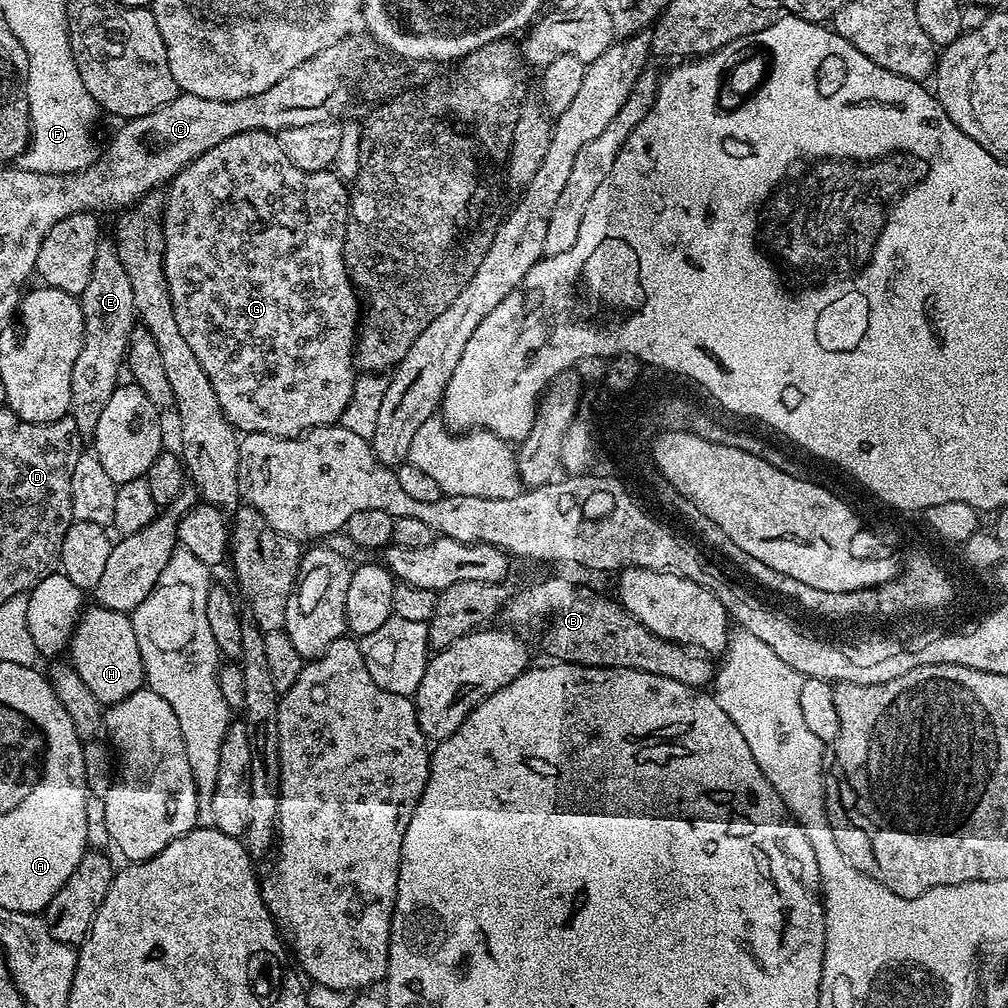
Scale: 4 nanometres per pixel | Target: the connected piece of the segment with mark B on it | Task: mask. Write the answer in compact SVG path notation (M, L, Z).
M544 580L541 584L532 584L521 592L513 591L508 603L502 609L502 616L509 620L516 630L528 628L531 624L540 624L548 620L548 629L544 632L545 657L565 664L585 664L587 668L629 668L642 670L646 674L658 674L662 678L674 678L674 682L682 682L691 688L703 689L714 680L714 664L707 655L693 650L683 644L675 644L669 640L658 638L642 622L637 620L620 605L619 599L608 596L595 596L588 588L579 588L576 584L567 584L564 580Z

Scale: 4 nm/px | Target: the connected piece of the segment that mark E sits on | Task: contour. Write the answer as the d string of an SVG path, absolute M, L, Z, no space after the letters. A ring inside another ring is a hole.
M101 243L94 254L94 270L86 290L79 296L84 337L82 350L78 350L78 359L74 361L74 370L70 374L69 413L78 426L81 437L95 437L98 418L110 402L110 394L121 383L122 369L126 364L128 343L133 328L137 327L138 317L134 306L134 290L130 287L130 278L126 278L126 268L118 258L111 243Z

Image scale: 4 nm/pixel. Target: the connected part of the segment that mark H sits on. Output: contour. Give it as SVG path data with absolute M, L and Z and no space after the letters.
M99 606L85 607L70 641L72 669L86 682L86 687L101 706L111 706L130 698L145 687L142 650L138 650L138 637L134 635L131 615Z

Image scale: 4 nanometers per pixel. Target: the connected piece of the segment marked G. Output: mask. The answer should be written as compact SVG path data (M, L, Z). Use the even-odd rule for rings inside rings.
M262 130L234 134L234 138L218 142L218 146L206 150L206 154L190 162L190 166L182 169L167 185L164 206L164 273L168 283L168 297L174 306L174 318L178 322L178 330L182 330L182 338L186 338L190 350L194 350L194 358L202 362L202 370L206 370L214 394L218 394L218 402L225 418L241 433L261 432L285 438L303 436L313 428L335 425L347 404L352 401L352 391L358 377L354 353L358 325L362 320L362 300L348 277L341 249L324 248L324 215L347 205L349 195L345 181L335 171L298 170L298 166L286 158L286 150L282 150L275 135Z

